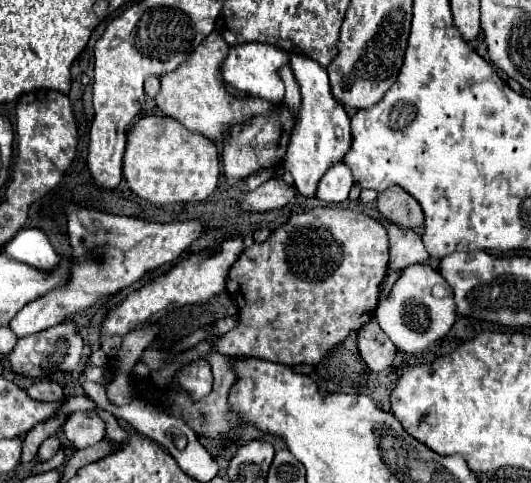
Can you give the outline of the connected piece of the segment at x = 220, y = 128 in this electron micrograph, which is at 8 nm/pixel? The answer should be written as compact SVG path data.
M218 31L210 33L190 53L188 61L184 61L184 65L180 65L180 69L160 77L160 91L156 95L156 107L164 115L180 121L186 129L198 131L212 141L220 141L230 125L246 123L250 117L268 113L272 109L272 103L268 103L264 99L258 99L258 97L236 99L224 89L224 83L218 77L218 71L227 57L228 50L228 43L220 37Z

